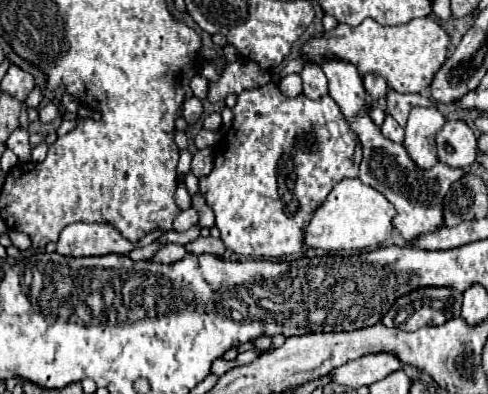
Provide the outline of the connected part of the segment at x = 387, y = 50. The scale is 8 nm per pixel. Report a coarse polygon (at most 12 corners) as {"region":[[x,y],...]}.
{"region":[[431,16],[367,18],[303,44],[305,64],[351,62],[389,88],[425,92],[445,60]]}

